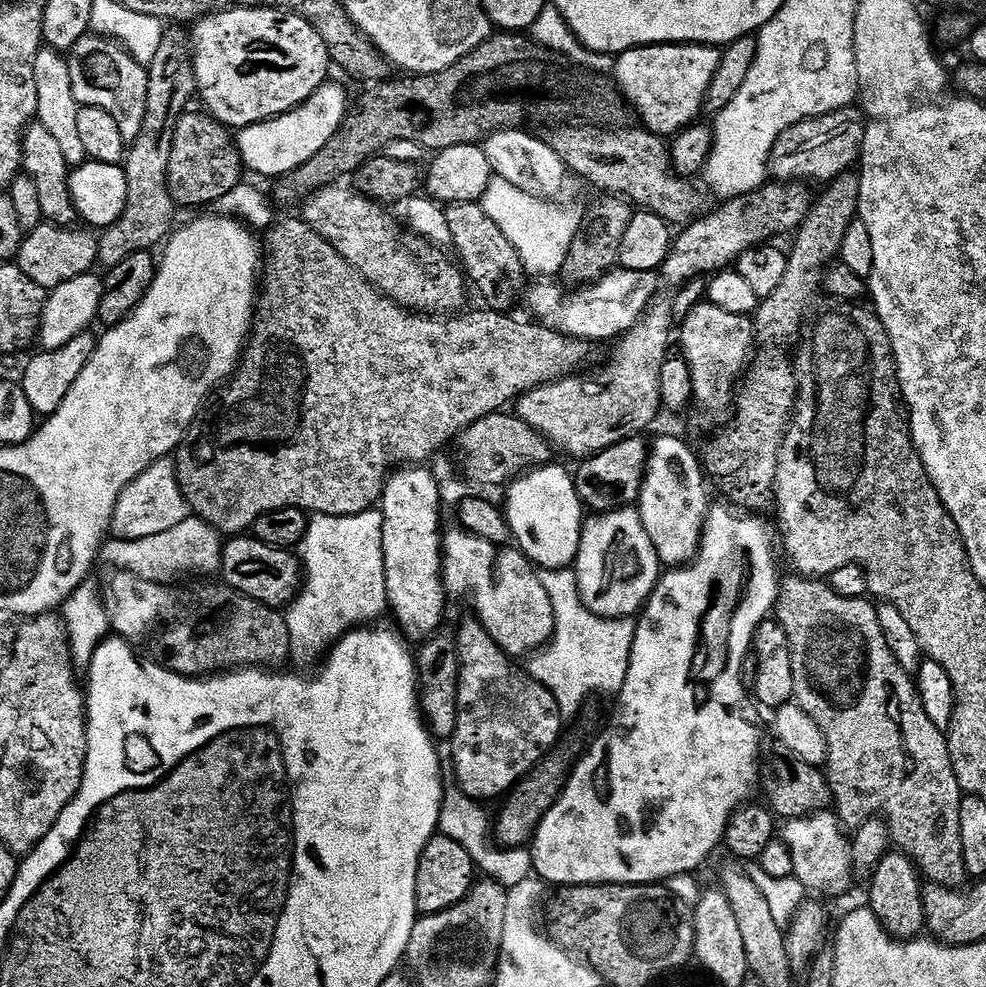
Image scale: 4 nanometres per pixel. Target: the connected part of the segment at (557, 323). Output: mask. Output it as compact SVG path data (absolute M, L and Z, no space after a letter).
M614 268L595 283L583 285L564 297L563 290L554 284L555 281L538 280L529 288L526 304L543 327L568 339L611 341L628 332L643 316L650 298L647 294L655 292L658 282L660 278L657 273Z

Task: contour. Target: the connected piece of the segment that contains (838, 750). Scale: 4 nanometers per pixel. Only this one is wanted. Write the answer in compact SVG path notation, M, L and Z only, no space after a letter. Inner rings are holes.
M796 578L790 585L786 593L788 604L777 603L774 616L790 638L794 702L805 714L814 718L828 744L826 775L834 811L841 825L855 830L881 816L888 825L891 843L912 859L925 881L963 889L964 880L967 881L969 875L962 858L962 793L958 778L954 778L948 737L941 728L934 726L934 722L930 722L930 718L926 718L926 710L913 677L902 670L894 654L890 654L890 646L886 646L886 637L882 635L882 626L878 626L876 604L868 598L840 596L827 583L816 578ZM899 716L904 719L901 728L896 721Z

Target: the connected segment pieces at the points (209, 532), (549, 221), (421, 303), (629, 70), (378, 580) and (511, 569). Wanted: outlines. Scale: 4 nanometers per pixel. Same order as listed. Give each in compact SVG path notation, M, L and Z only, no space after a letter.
M189 514L178 526L171 530L165 530L162 534L150 534L150 538L138 538L137 540L105 539L102 545L102 560L113 564L113 569L122 572L133 572L144 580L153 582L169 582L175 576L184 576L189 572L192 576L212 576L220 572L220 563L224 557L225 537L214 526L207 524L200 516Z
M499 178L488 183L482 203L484 212L515 246L525 273L533 272L536 278L552 278L568 263L570 242L574 242L580 229L579 215L575 216L568 208L559 208L559 203L526 194L518 190L518 186L510 186L510 182Z
M344 182L325 184L323 188L307 193L303 201L305 204L304 213L302 213L305 223L316 229L316 233L326 238L326 242L330 242L330 246L334 246L334 250L338 250L338 254L342 254L342 258L350 262L350 266L359 270L379 292L390 297L401 308L407 308L416 314L459 313L463 309L460 307L464 304L465 273L455 263L452 265L444 257L447 255L431 240L425 240L423 236L417 236L405 230L391 215L388 217L382 212L384 210L367 196L361 194L355 187L347 188L346 185L347 183Z
M646 44L631 48L615 57L614 84L640 115L639 123L668 138L683 132L697 119L696 115L701 115L720 54L721 49L711 44Z
M380 510L353 516L316 514L307 521L298 545L302 583L283 613L292 650L297 657L323 653L345 632L376 622L372 620L389 611L382 550L383 521L384 513Z
M459 526L442 536L442 579L449 597L472 596L479 623L513 658L527 657L552 639L554 612L550 596L542 586L537 565L519 547L492 544Z

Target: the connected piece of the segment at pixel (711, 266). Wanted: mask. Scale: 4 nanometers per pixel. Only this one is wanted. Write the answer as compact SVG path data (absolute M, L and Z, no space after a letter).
M768 182L754 192L727 199L717 212L709 211L691 221L681 231L685 232L673 239L658 269L659 275L665 281L668 279L672 284L680 284L695 272L712 274L727 269L746 250L767 245L771 236L780 236L783 232L795 233L814 199L813 193L808 193L804 188L807 187L800 182Z

